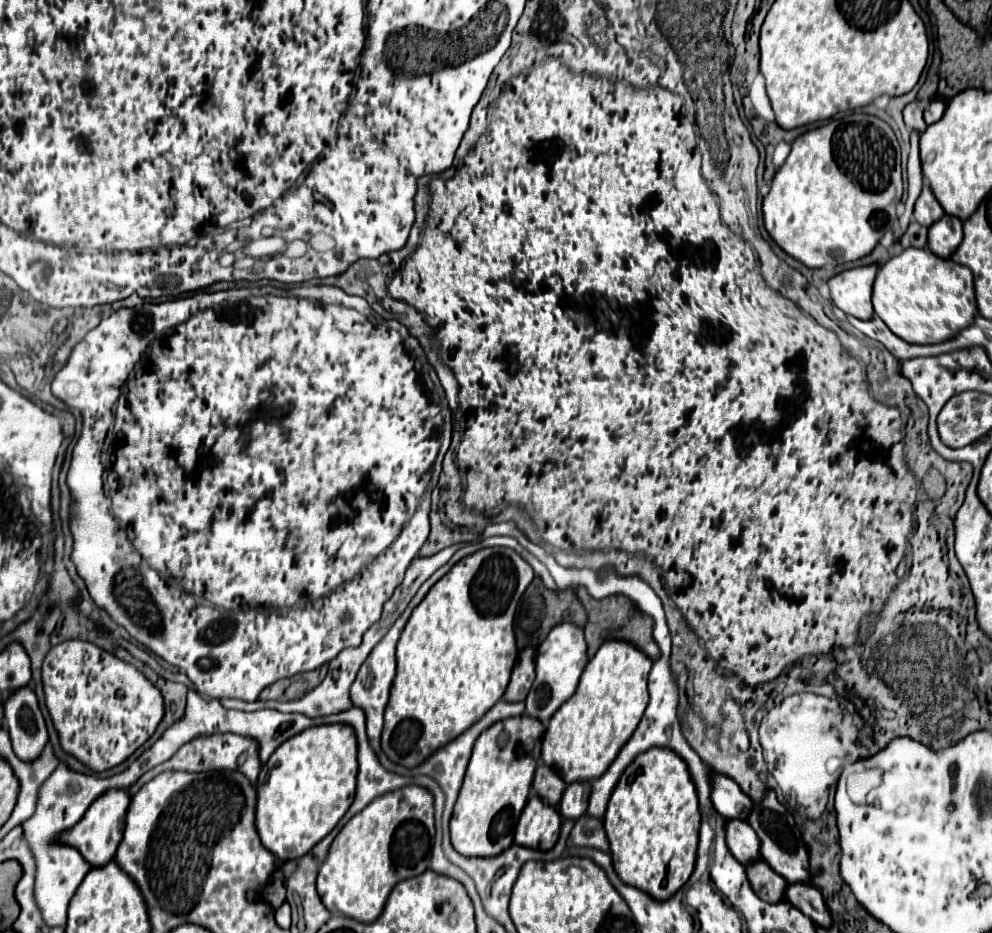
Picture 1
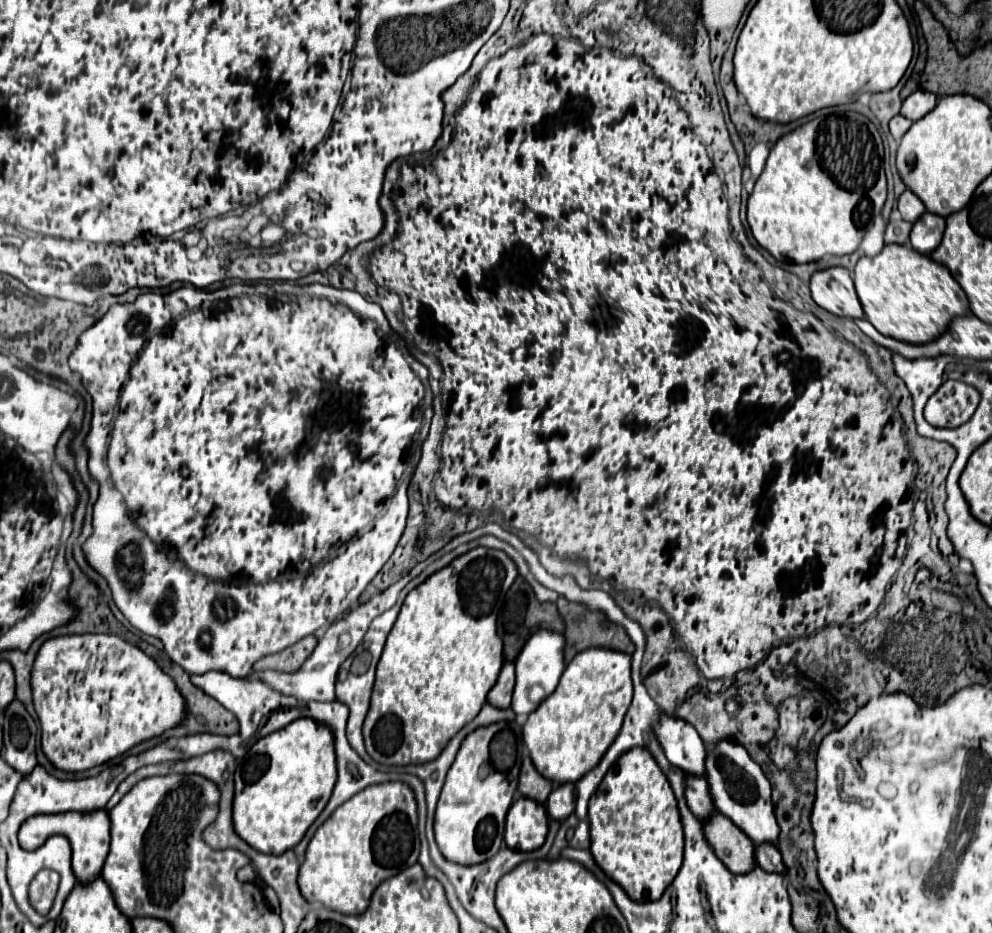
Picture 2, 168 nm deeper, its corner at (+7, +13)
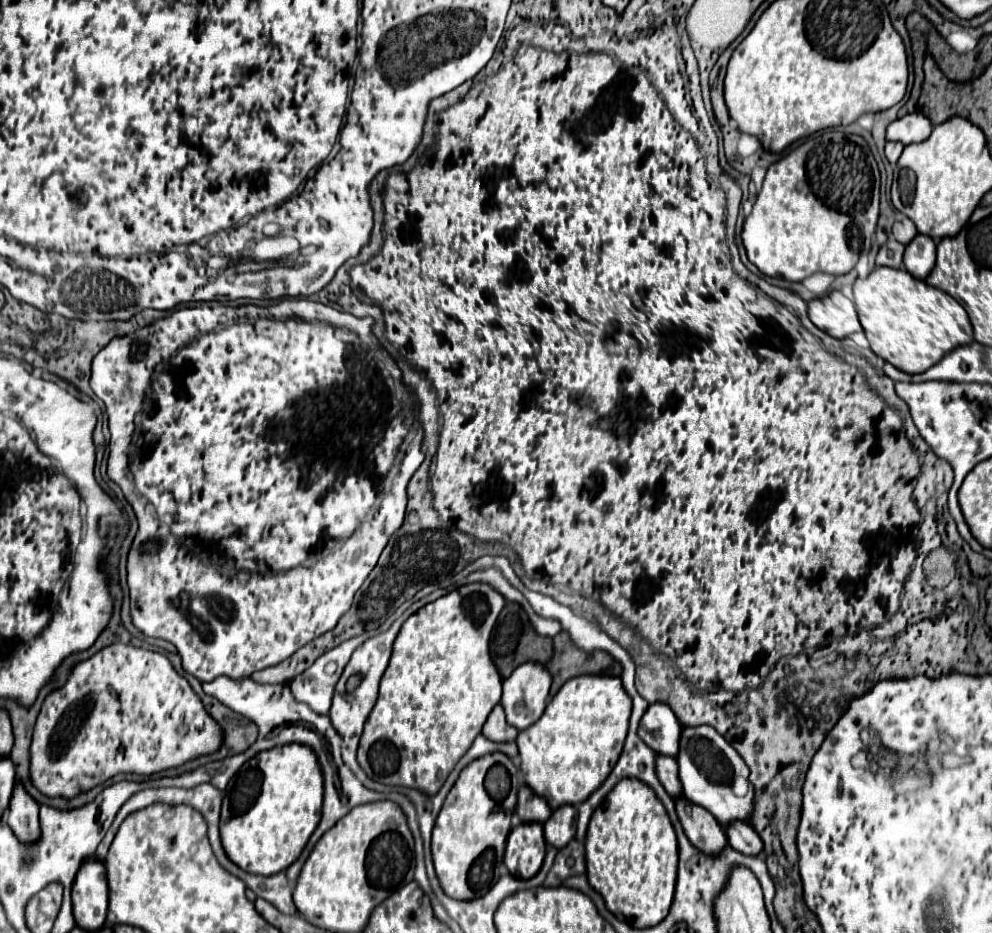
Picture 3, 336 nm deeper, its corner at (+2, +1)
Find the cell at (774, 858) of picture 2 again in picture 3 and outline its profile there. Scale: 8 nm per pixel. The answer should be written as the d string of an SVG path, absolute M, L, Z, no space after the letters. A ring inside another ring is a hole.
M735 825L735 829L727 829L727 839L731 847L743 855L757 857L763 853L763 841L751 825Z

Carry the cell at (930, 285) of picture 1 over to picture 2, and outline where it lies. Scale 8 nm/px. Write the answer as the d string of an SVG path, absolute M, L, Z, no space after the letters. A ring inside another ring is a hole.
M886 245L876 257L860 257L854 267L854 287L866 319L888 337L924 345L946 333L954 317L968 315L968 297L946 267L912 247Z

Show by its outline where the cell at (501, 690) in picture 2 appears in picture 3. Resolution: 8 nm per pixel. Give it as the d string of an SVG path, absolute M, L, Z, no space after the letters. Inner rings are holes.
M495 705L495 709L491 711L491 715L487 717L487 721L483 725L483 735L487 735L487 739L491 739L491 741L513 741L517 737L517 733L519 731L507 723L503 707Z

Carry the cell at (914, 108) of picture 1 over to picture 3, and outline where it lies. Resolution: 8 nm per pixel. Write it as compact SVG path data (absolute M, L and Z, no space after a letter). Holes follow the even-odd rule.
M887 141L887 145L885 145L885 155L887 155L887 159L891 161L891 165L895 165L897 163L897 159L901 157L901 153L903 153L903 147L905 145L901 145L901 143L891 143L891 141Z

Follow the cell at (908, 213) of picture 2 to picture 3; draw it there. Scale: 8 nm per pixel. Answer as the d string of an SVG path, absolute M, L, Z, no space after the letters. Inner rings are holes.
M897 213L897 215L895 215L895 225L893 225L893 237L895 237L897 241L901 241L901 243L907 245L915 235L917 235L915 223L913 223L907 215Z

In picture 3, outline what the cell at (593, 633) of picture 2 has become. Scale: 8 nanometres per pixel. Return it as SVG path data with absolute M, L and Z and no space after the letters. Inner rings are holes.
M561 631L553 637L555 655L547 663L547 669L553 673L553 687L551 695L575 675L585 673L603 673L603 675L621 675L621 663L613 661L607 651L593 651L591 655L579 649L567 631Z

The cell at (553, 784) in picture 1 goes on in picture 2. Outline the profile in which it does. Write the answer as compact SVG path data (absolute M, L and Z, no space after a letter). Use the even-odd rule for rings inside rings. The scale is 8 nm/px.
M524 755L522 767L520 767L518 791L520 791L524 797L530 797L532 801L544 803L546 797L550 795L550 789L552 789L552 783L546 781L544 777L538 777L538 773L536 773L536 769L534 769L530 757Z

